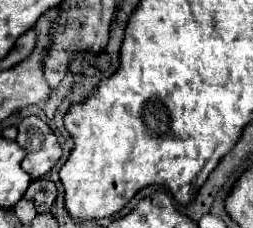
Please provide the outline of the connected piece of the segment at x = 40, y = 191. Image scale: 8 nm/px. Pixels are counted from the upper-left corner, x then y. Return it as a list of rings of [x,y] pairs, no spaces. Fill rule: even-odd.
[[[49,178],[31,180],[31,184],[25,192],[25,200],[31,200],[35,204],[37,212],[49,212],[55,198],[57,198],[57,186]]]

